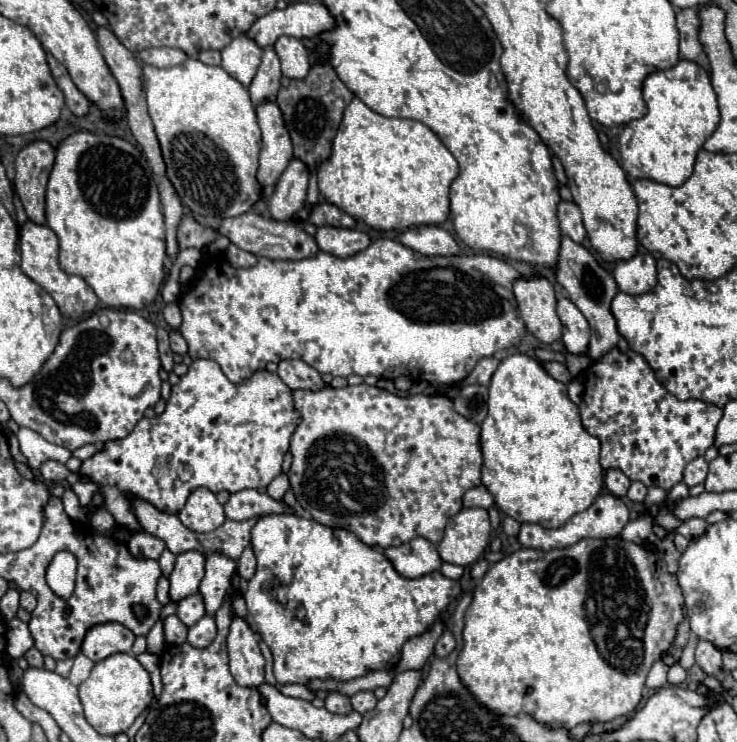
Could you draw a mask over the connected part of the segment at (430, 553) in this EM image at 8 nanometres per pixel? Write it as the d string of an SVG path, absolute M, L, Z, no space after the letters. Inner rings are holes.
M413 538L397 548L385 550L385 556L393 562L395 570L405 578L419 578L429 572L439 570L443 564L441 556L437 554L435 544L425 538Z

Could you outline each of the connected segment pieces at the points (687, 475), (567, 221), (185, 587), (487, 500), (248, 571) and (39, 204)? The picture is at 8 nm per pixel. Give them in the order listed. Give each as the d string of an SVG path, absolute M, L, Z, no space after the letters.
M695 458L695 460L691 460L687 466L685 466L685 470L683 470L683 482L687 484L687 486L695 486L695 484L703 484L705 482L705 478L707 478L707 462L705 462L705 458Z
M561 200L559 208L557 208L557 216L559 216L559 226L561 226L563 234L567 234L573 242L585 240L585 226L583 226L581 212L579 212L577 204Z
M183 552L177 556L175 570L169 576L171 600L181 600L199 590L201 578L205 574L205 554L203 552Z
M475 486L465 492L463 496L463 506L481 506L481 508L491 508L495 504L491 492L485 486Z
M247 546L247 548L243 550L243 554L239 556L239 560L237 560L237 574L239 574L241 578L249 580L249 578L253 578L255 568L257 568L257 560L255 560L253 548Z
M47 142L27 144L15 158L15 190L35 224L45 224L45 186L53 166L53 146Z

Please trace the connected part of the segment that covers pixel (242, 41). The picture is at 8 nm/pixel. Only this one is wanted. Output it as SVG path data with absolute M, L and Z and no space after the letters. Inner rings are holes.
M245 34L235 38L227 48L221 50L221 68L245 88L251 84L259 62L261 48L253 40L245 38Z

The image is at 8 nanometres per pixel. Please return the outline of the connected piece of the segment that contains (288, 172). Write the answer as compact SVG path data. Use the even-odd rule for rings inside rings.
M293 158L275 184L275 192L267 200L271 218L289 220L305 204L309 184L309 168L299 158Z

